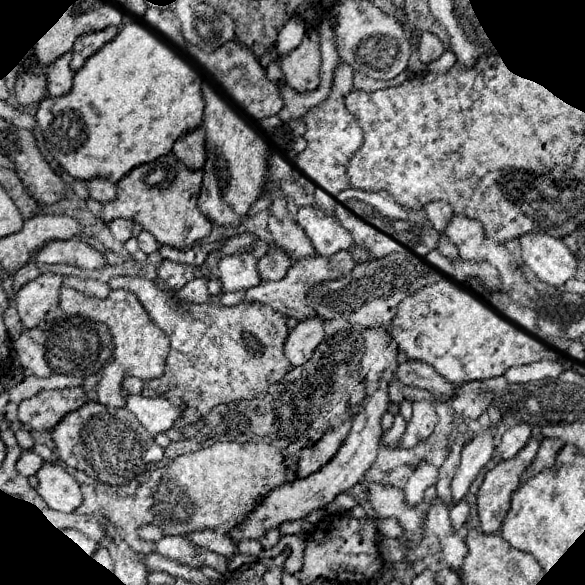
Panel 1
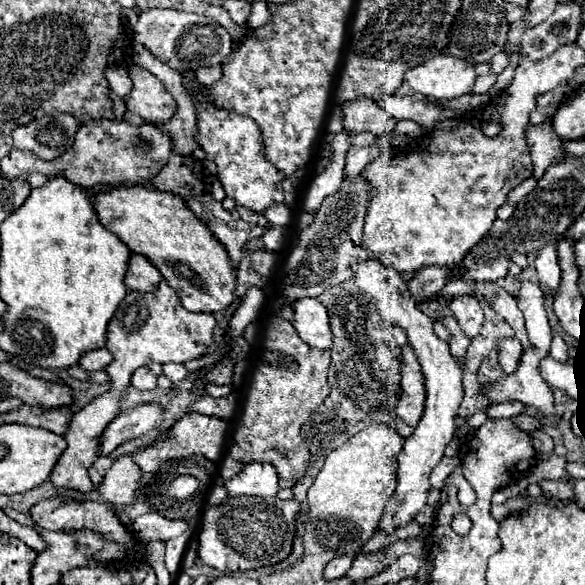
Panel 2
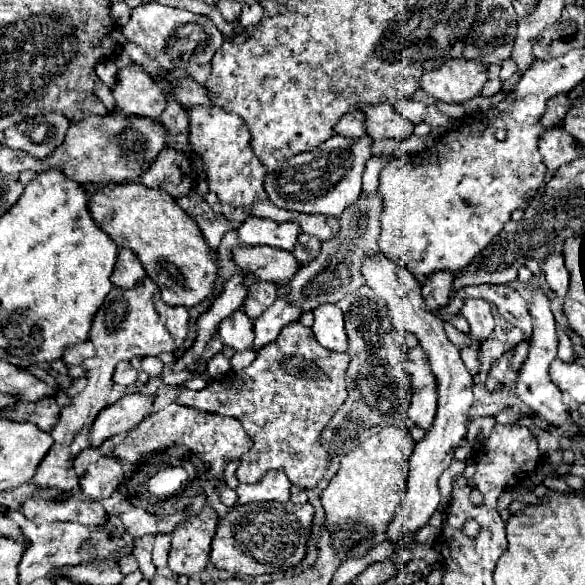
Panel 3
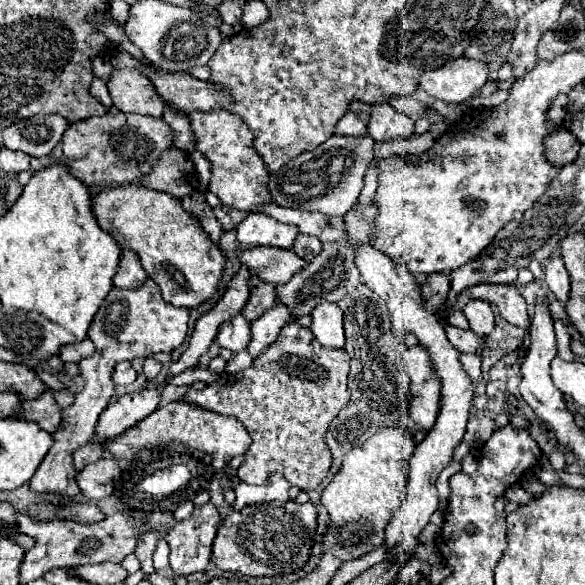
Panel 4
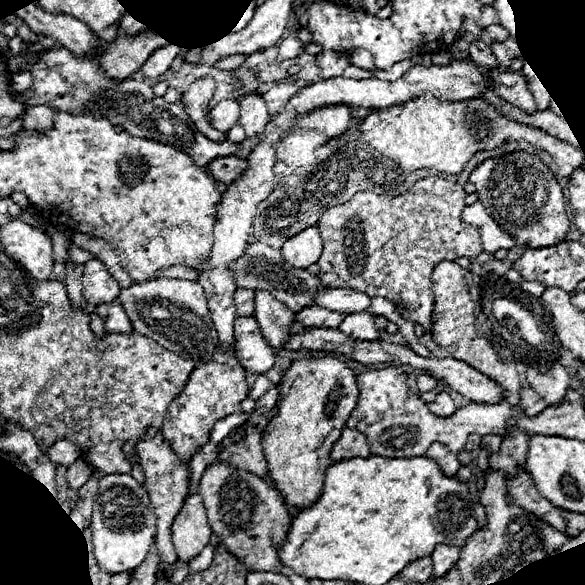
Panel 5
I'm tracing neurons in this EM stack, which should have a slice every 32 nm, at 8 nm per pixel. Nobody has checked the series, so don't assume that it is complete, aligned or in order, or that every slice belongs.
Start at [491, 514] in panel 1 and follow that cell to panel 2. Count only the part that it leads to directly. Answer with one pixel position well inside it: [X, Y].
[570, 305]

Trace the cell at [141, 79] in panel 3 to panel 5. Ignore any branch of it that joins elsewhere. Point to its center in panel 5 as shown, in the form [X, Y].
[191, 530]

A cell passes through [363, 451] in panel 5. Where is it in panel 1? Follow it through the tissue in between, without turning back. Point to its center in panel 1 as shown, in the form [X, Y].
[190, 150]

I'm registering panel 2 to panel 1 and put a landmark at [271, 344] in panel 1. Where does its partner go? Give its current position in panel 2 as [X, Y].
[292, 348]

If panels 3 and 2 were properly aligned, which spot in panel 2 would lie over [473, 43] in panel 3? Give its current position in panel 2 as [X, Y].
[461, 39]

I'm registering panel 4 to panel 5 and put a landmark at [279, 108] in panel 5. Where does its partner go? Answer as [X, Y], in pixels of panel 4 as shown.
[462, 366]

